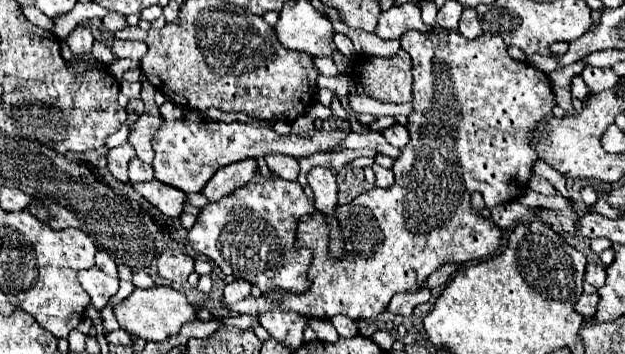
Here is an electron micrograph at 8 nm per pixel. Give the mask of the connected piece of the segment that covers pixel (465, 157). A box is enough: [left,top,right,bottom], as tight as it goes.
[225,31,555,319]

